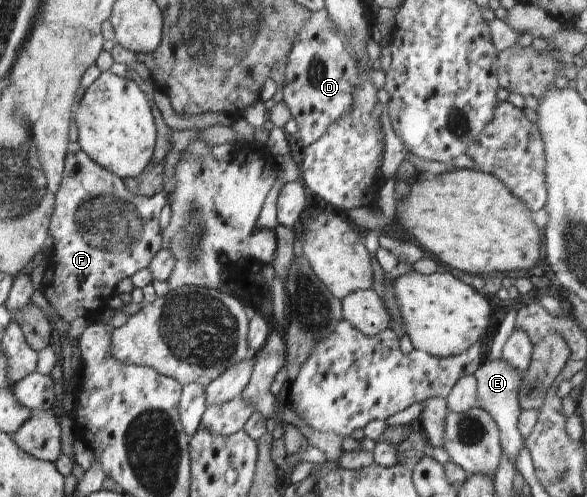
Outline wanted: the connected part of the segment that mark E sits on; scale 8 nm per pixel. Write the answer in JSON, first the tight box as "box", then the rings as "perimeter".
{"box":[474,357,524,463],"perimeter":[[[503,357],[497,360],[487,360],[474,372],[477,381],[477,400],[475,407],[482,408],[493,418],[500,436],[500,447],[502,454],[509,457],[512,463],[524,446],[524,440],[517,429],[517,418],[522,408],[519,404],[519,391],[522,383],[522,375],[515,370]]]}

